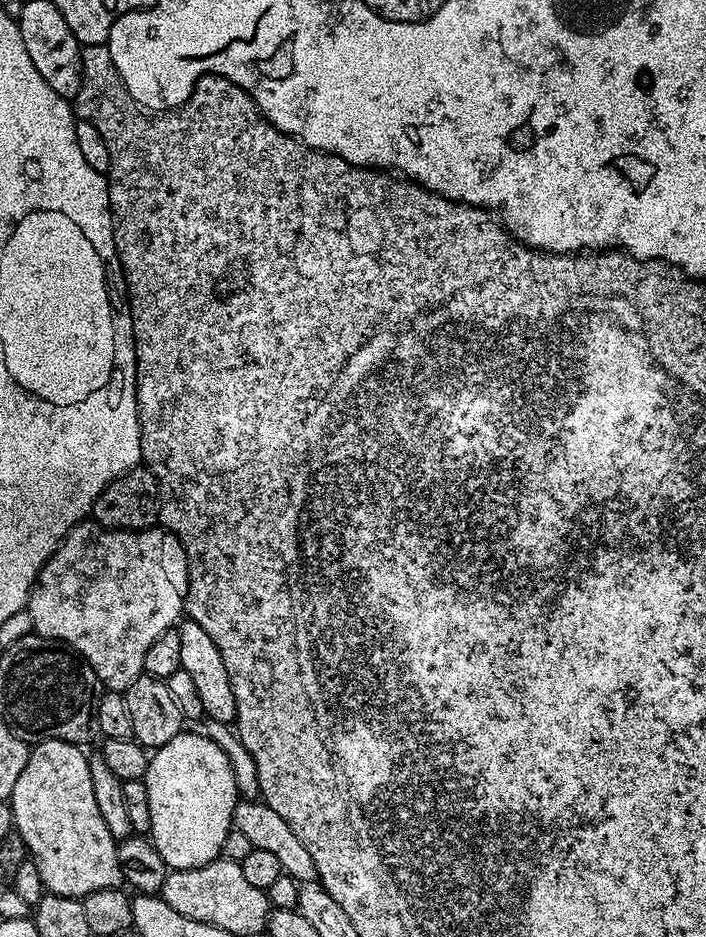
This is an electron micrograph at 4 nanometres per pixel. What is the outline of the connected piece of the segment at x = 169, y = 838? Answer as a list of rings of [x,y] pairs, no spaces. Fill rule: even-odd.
[[[181,730],[174,738],[170,738],[170,742],[151,753],[143,781],[150,794],[150,839],[169,869],[201,868],[211,860],[221,859],[226,834],[233,831],[232,814],[238,803],[236,776],[232,773],[227,754],[210,737]]]

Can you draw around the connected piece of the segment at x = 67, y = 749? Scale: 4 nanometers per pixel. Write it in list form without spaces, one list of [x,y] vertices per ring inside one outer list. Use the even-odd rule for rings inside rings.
[[[61,740],[39,741],[28,753],[28,761],[18,783],[14,785],[10,801],[15,831],[26,842],[31,859],[38,866],[38,874],[42,874],[45,889],[55,896],[83,898],[94,890],[115,888],[122,880],[116,853],[118,840],[110,834],[110,830],[106,830],[106,822],[102,822],[98,802],[94,799],[94,785],[90,783],[88,756],[84,750],[81,745]]]

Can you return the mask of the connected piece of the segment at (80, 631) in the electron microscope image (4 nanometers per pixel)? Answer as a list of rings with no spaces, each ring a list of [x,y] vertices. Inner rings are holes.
[[[81,522],[75,524],[67,536],[60,541],[59,547],[53,556],[42,566],[42,570],[36,575],[36,582],[32,585],[32,591],[28,593],[27,611],[32,619],[32,626],[37,636],[45,636],[51,640],[59,640],[60,643],[68,645],[76,655],[84,659],[94,670],[97,681],[107,691],[119,692],[128,691],[130,685],[144,672],[146,662],[146,650],[154,646],[154,642],[163,632],[169,631],[181,619],[186,608],[186,593],[188,591],[188,569],[175,563],[176,556],[168,549],[168,544],[173,543],[174,537],[171,532],[160,526],[145,528],[142,532],[118,532],[100,527],[95,522]]]

